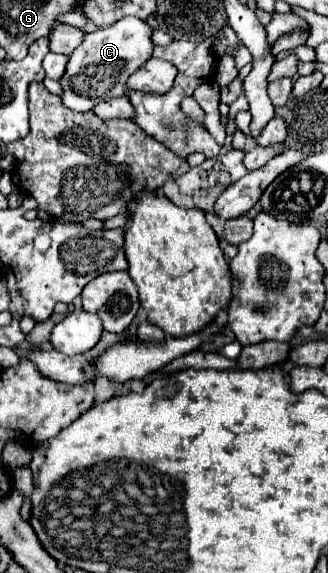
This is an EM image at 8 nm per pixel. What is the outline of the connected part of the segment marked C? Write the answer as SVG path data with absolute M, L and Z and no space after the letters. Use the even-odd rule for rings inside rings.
M124 17L110 27L84 35L82 43L68 57L66 71L60 77L62 103L68 109L84 113L98 105L98 101L108 101L112 97L124 95L126 79L130 77L130 73L134 73L134 69L138 69L152 57L154 45L150 41L150 35L152 27L138 17Z

